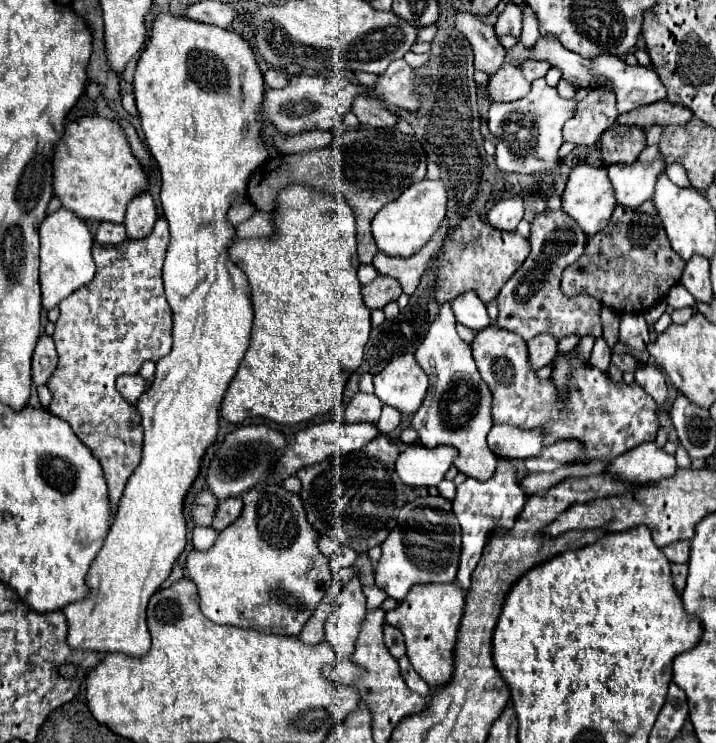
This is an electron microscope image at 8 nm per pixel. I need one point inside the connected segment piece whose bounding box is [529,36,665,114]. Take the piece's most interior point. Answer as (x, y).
(633, 86)

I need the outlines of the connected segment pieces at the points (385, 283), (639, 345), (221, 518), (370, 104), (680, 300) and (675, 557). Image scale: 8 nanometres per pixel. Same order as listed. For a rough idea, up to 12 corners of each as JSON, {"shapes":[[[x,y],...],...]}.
{"shapes":[[[379,276],[361,290],[367,308],[383,308],[401,296],[399,282]],[[623,314],[619,342],[647,352],[649,326],[643,314]],[[241,498],[221,500],[213,530],[227,528],[241,512]],[[371,96],[353,100],[361,124],[393,128],[397,118]],[[683,284],[667,294],[667,304],[677,308],[695,306],[695,298]],[[689,540],[673,542],[663,548],[669,562],[689,560]]]}

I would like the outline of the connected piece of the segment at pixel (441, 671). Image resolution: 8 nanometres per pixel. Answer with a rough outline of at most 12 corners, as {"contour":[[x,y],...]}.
{"contour":[[417,584],[385,620],[435,688],[453,672],[465,590]]}

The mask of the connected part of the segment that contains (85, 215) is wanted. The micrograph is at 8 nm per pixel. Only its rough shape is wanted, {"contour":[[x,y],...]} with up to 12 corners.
{"contour":[[83,116],[53,148],[53,194],[119,224],[147,174],[113,120]]}

